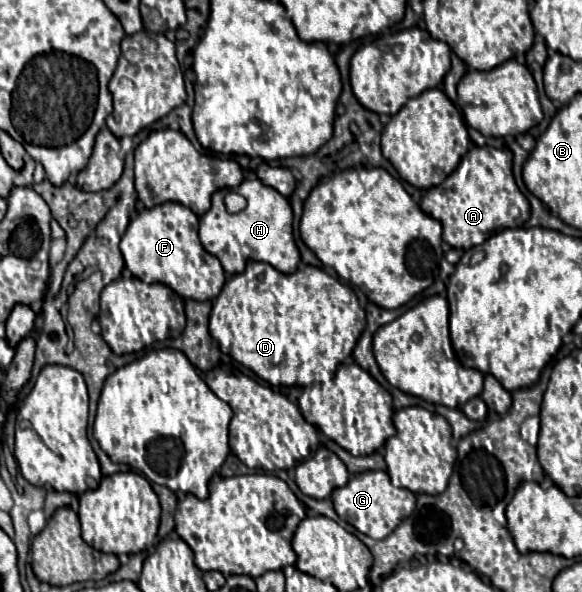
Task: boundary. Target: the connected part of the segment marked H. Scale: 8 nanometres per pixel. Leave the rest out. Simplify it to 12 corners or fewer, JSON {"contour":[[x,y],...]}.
{"contour":[[259,179],[227,189],[201,215],[203,247],[229,275],[245,261],[295,271],[299,251],[287,197]]}

